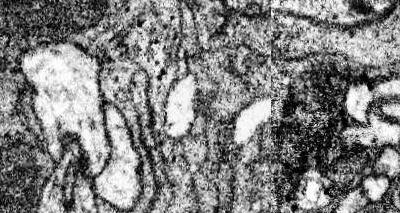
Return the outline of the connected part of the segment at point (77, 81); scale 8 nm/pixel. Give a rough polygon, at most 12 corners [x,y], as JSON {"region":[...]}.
{"region":[[72,41],[22,53],[48,153],[110,157],[98,57]]}

